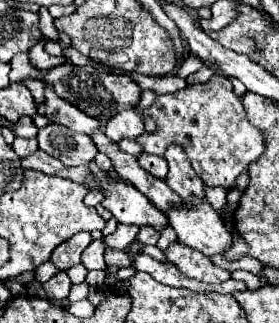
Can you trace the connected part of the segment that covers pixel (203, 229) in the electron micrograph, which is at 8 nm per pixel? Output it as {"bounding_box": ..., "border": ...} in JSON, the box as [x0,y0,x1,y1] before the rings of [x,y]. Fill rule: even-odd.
{"bounding_box":[167,199,231,257],"border":[[[195,199],[195,205],[187,205],[185,209],[171,209],[167,217],[179,241],[207,257],[225,253],[231,247],[231,233],[207,201]]]}

